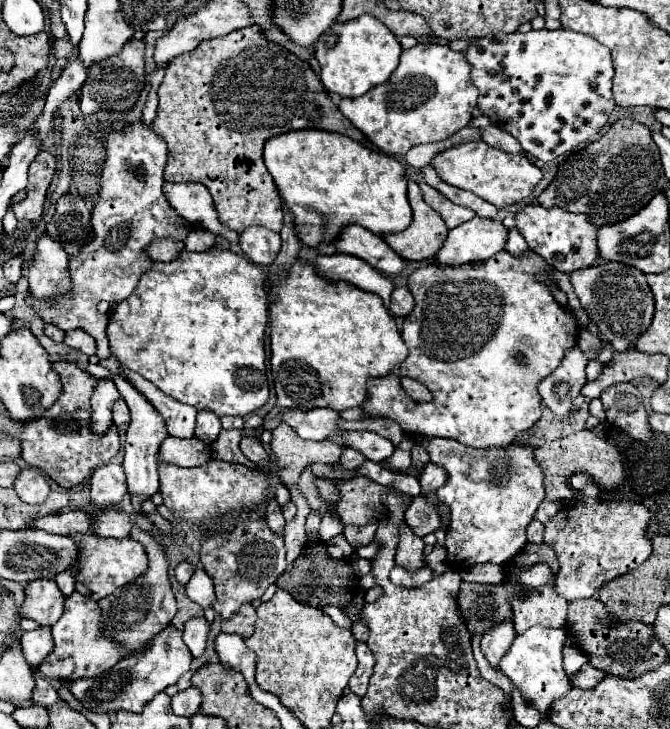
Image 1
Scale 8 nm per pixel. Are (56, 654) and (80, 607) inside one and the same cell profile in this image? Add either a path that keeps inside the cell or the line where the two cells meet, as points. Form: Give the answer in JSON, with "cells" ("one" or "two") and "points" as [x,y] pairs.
{"cells":"one","points":[[76,642]]}

